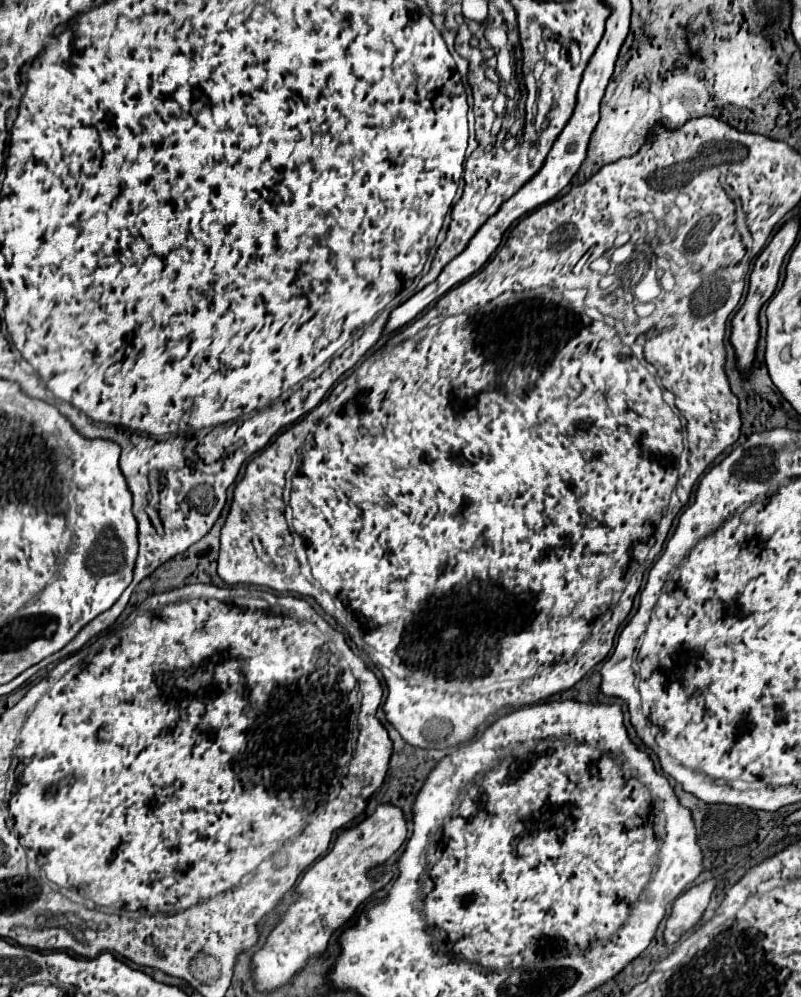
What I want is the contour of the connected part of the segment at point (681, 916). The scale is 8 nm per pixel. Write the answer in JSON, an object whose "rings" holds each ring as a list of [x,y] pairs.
{"rings":[[[709,879],[699,885],[693,885],[689,891],[679,895],[679,899],[673,903],[671,915],[665,925],[665,943],[667,945],[673,945],[675,941],[679,941],[681,935],[685,935],[691,927],[695,927],[699,923],[703,911],[709,905],[715,883],[717,883],[715,879]]]}

